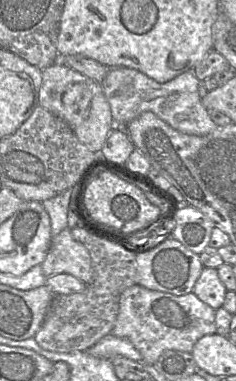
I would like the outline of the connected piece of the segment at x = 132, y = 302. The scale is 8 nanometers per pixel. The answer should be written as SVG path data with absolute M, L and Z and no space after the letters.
M133 285L120 296L119 312L113 329L110 334L129 340L142 356L145 365L154 365L158 358L168 350L191 353L195 343L205 335L216 333L215 311L213 308L203 303L192 292L175 296L159 291L152 291L140 285Z

